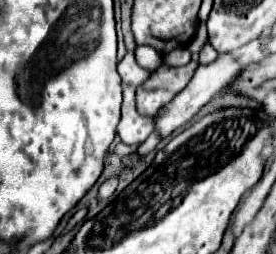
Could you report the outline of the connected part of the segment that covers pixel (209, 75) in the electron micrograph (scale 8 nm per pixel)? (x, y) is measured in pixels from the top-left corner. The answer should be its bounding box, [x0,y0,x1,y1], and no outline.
[155,55,243,139]

